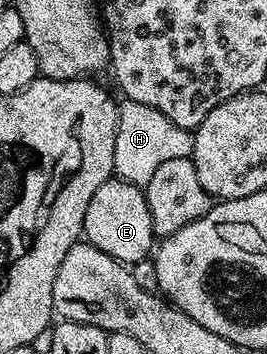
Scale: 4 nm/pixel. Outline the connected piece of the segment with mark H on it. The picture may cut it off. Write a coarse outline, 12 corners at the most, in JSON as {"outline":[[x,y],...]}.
{"outline":[[132,99],[119,103],[114,174],[146,188],[191,158],[194,134]]}

